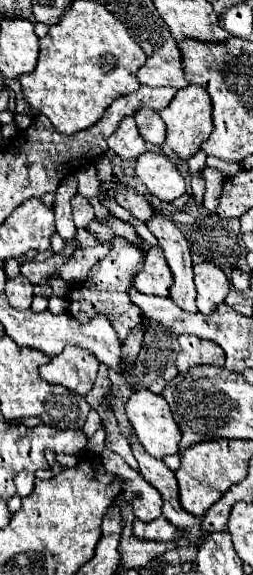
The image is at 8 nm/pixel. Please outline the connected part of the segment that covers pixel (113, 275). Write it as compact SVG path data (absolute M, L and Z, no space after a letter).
M115 237L115 239L111 239L111 243L113 243L113 249L109 251L109 255L105 259L101 259L93 265L87 281L83 285L73 285L69 289L69 297L67 297L69 315L75 317L79 323L87 323L91 317L103 313L113 323L117 335L121 339L125 339L135 327L141 325L141 309L129 301L127 289L131 287L135 273L143 265L145 251L141 251L137 245L129 243L123 237Z

